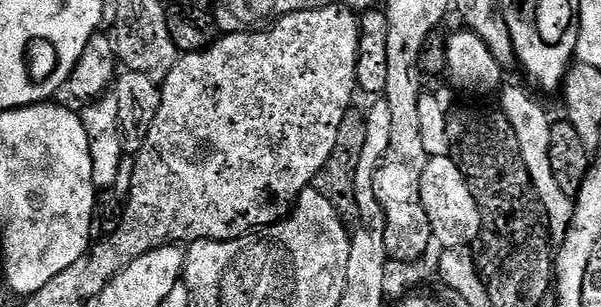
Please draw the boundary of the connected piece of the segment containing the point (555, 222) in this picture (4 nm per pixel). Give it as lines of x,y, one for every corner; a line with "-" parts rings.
505,88
502,89
504,92
501,111
509,126
513,126
513,134
517,134
517,142
521,146
521,158
525,158
525,170
529,170
529,178
533,182
535,193
543,203
550,239
561,242
567,236
575,213
575,205
572,197
566,196
561,191
561,186
557,186
556,180
553,179
553,165
549,162
549,130
553,123
552,117
547,117
546,110
525,89

